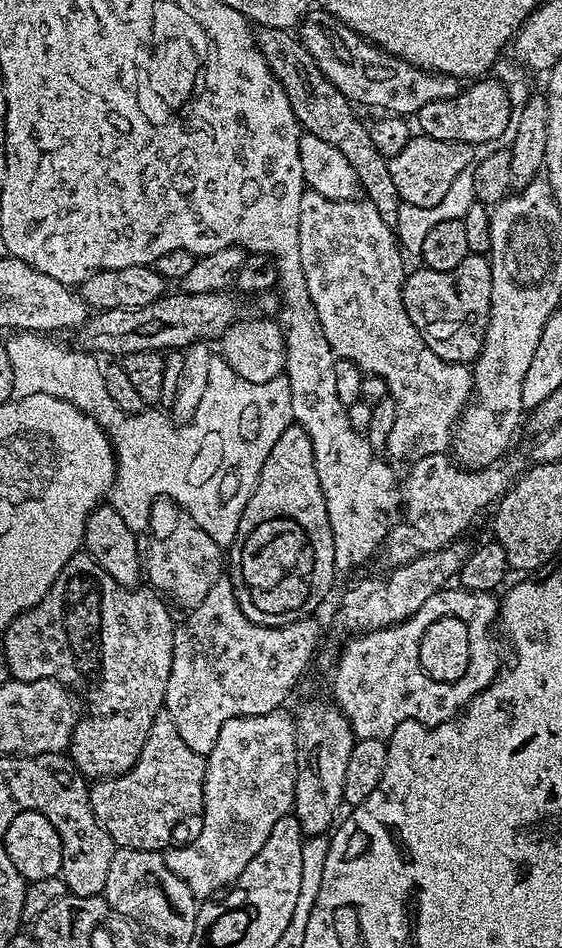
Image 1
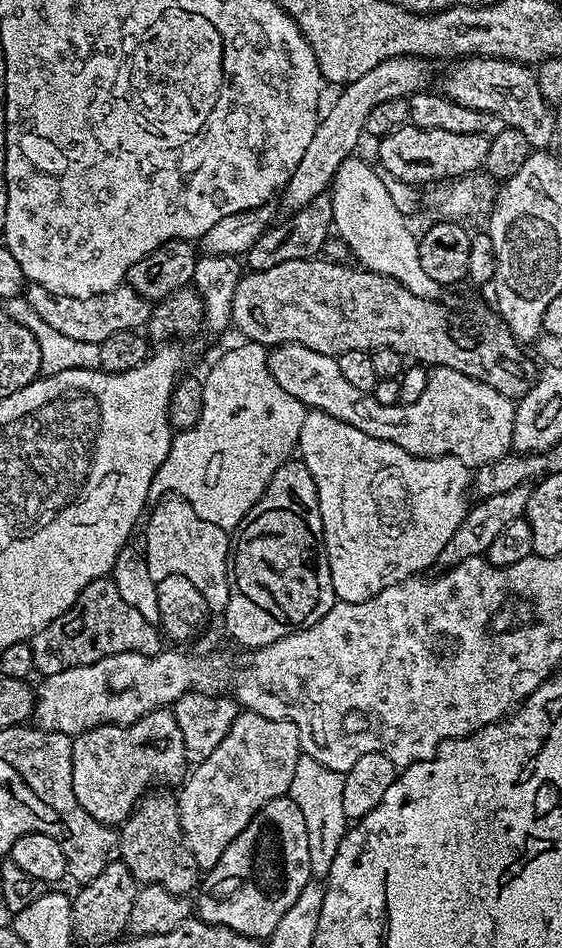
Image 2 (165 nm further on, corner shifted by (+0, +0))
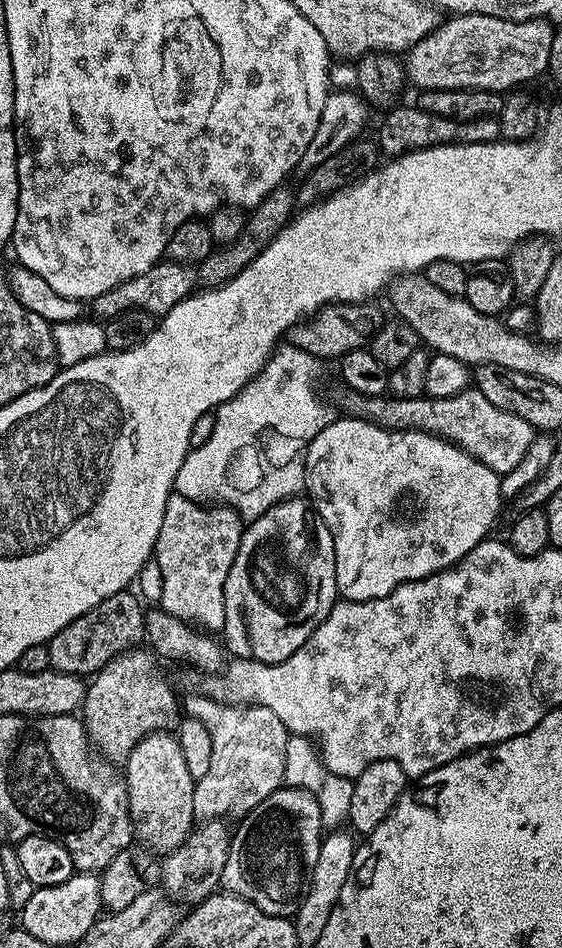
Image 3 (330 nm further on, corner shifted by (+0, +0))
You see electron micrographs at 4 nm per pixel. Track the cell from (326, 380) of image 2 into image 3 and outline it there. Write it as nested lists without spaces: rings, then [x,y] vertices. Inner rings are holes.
[[[471,388],[454,398],[390,399],[385,397],[359,397],[357,415],[367,418],[381,427],[395,431],[423,431],[452,441],[471,454],[476,460],[489,466],[500,475],[514,470],[534,445],[536,429],[524,418],[498,410],[477,388]]]

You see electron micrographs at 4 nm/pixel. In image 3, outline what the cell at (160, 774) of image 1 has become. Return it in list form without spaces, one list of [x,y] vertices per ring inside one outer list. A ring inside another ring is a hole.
[[[133,646],[127,652],[119,652],[113,660],[106,662],[106,666],[91,677],[84,693],[82,705],[82,719],[88,729],[89,737],[97,745],[100,744],[103,755],[113,762],[123,762],[128,759],[130,750],[142,738],[151,732],[167,732],[175,729],[182,719],[182,704],[176,700],[176,692],[170,681],[164,677],[161,661],[155,652],[144,646]]]

